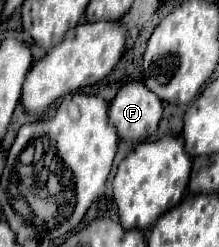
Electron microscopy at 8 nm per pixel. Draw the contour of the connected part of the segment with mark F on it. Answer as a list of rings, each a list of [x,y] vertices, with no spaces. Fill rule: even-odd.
[[[141,82],[125,84],[109,108],[109,120],[117,128],[119,138],[135,144],[155,136],[161,114],[161,100]]]

